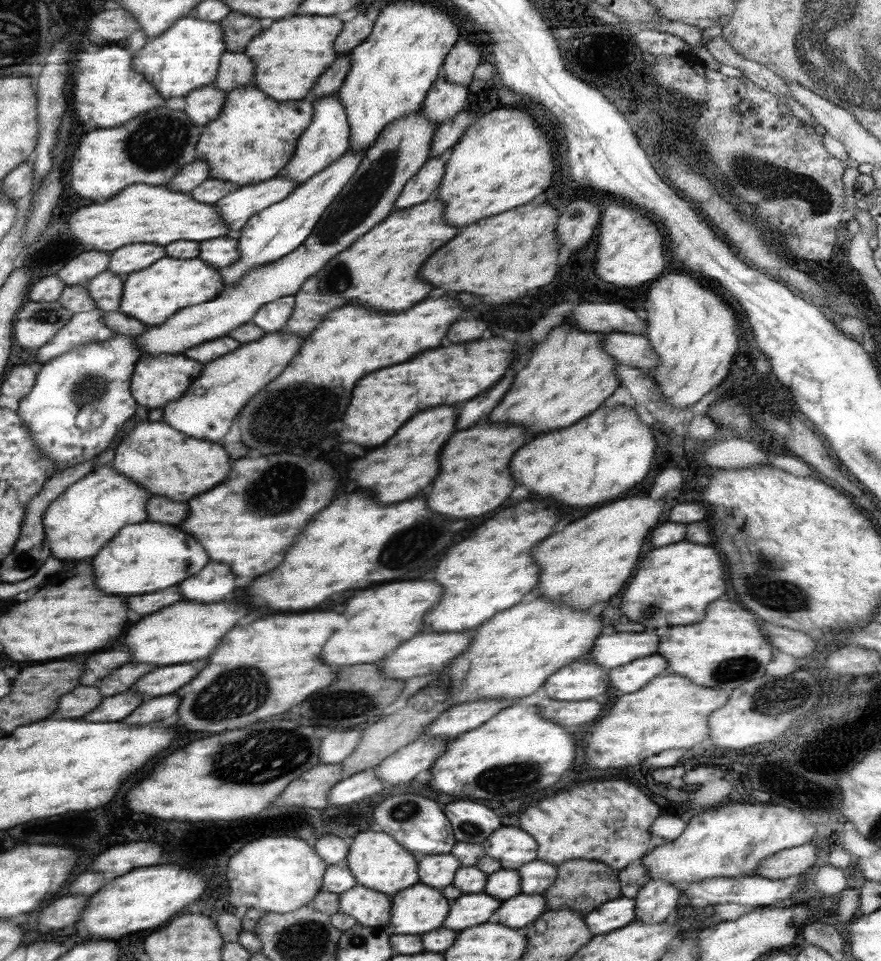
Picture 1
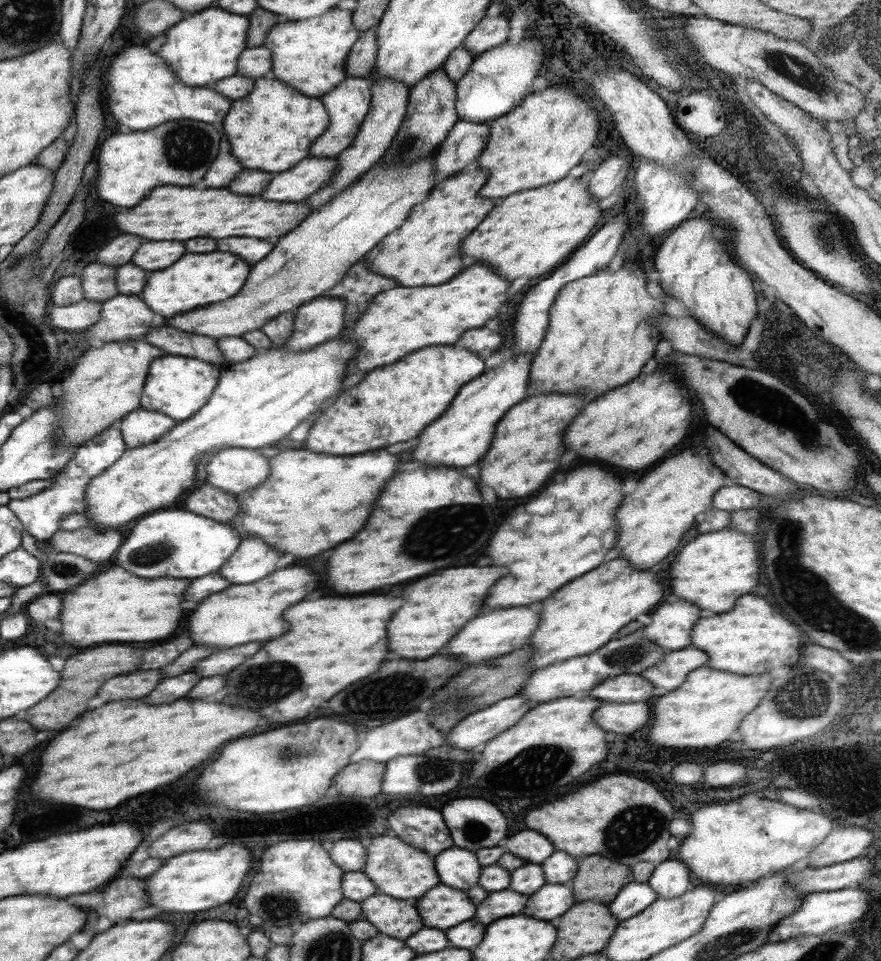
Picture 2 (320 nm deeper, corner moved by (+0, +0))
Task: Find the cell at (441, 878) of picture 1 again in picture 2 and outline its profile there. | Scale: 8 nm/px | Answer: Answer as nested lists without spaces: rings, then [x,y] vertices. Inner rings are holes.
[[[452,846],[438,854],[434,858],[436,862],[436,872],[442,880],[442,884],[458,888],[458,890],[468,890],[478,884],[480,878],[480,862],[476,860],[474,852],[468,852],[464,848]]]

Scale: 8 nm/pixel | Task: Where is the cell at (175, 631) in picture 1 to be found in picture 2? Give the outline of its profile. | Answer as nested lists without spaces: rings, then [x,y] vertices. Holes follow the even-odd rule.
[[[288,566],[274,576],[267,576],[252,584],[232,584],[218,596],[208,596],[202,606],[190,614],[188,634],[196,644],[208,644],[218,648],[232,648],[258,640],[272,640],[288,630],[282,614],[290,604],[300,602],[304,596],[320,586],[320,574],[308,566]],[[216,616],[216,618],[214,618]]]

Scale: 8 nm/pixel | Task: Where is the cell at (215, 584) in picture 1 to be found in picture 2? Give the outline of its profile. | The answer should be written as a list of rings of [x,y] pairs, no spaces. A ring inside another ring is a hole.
[[[254,536],[245,538],[242,548],[234,552],[234,560],[230,560],[230,564],[226,564],[226,568],[220,572],[231,584],[252,584],[265,579],[276,570],[276,564],[282,558],[282,552],[270,548],[264,540]]]

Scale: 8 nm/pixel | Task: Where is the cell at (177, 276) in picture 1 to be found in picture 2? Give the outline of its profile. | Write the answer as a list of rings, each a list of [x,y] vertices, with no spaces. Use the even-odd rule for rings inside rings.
[[[230,252],[186,254],[182,256],[182,260],[178,260],[178,264],[174,264],[174,268],[166,268],[166,272],[152,272],[142,296],[150,300],[150,308],[154,308],[154,312],[172,318],[192,308],[232,298],[245,286],[248,272],[250,266]]]

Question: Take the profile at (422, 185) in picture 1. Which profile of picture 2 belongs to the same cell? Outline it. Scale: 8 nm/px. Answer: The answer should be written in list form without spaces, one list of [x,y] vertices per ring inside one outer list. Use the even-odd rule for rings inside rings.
[[[462,119],[450,129],[435,153],[436,180],[446,180],[458,172],[472,170],[489,139],[488,123]]]

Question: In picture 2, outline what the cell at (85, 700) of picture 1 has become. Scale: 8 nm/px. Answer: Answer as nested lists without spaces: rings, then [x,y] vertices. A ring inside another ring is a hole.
[[[144,670],[126,676],[114,676],[104,682],[104,686],[98,692],[98,698],[102,698],[102,702],[122,698],[142,698],[148,696],[162,680],[164,676],[160,670]]]

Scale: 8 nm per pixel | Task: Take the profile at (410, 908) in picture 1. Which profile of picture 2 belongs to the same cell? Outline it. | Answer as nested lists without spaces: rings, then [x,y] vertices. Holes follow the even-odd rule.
[[[440,884],[418,900],[418,912],[426,926],[446,930],[470,920],[476,906],[464,892]]]

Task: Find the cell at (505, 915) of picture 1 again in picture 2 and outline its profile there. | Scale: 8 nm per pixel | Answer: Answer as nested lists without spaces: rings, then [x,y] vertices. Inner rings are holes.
[[[546,884],[536,894],[532,894],[526,902],[524,914],[540,920],[552,920],[562,916],[575,905],[576,900],[570,886],[562,884]]]

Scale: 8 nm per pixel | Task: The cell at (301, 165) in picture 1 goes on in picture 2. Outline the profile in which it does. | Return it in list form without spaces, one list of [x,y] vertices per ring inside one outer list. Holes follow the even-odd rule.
[[[347,76],[346,80],[336,90],[332,90],[330,94],[326,94],[322,98],[322,102],[328,108],[330,126],[312,144],[310,156],[326,156],[326,158],[330,158],[330,156],[338,156],[340,152],[346,150],[354,142],[359,128],[371,107],[371,81],[364,77]]]

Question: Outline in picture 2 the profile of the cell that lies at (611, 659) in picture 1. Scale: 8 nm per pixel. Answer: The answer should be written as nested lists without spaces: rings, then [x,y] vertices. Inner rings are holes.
[[[678,600],[674,604],[662,604],[654,614],[652,623],[640,632],[652,642],[673,651],[690,646],[692,626],[698,622],[700,608],[696,604]]]

